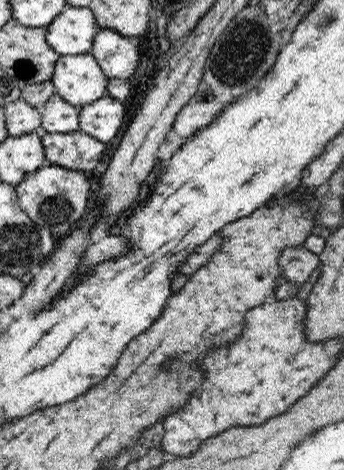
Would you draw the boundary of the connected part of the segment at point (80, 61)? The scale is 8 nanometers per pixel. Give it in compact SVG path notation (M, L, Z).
M91 54L60 55L51 78L54 91L77 108L85 107L108 95L110 78Z

